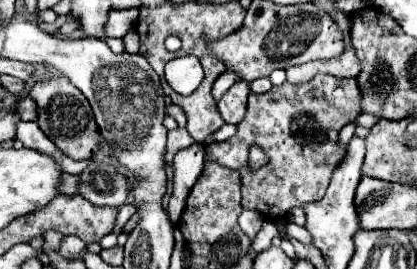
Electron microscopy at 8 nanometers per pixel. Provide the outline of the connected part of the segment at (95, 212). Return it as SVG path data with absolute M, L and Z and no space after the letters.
M60 194L50 204L46 204L46 208L38 208L38 212L30 212L30 216L22 216L20 228L26 226L26 230L34 232L34 234L42 234L44 230L54 228L62 234L74 234L74 236L82 238L86 244L90 244L90 242L100 242L100 238L104 238L106 234L112 232L116 214L118 214L118 210L94 206L94 204L86 202L80 195Z

